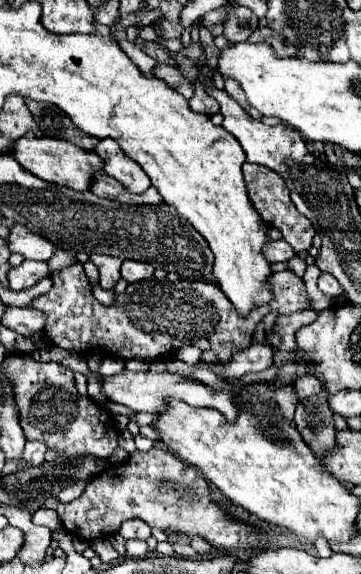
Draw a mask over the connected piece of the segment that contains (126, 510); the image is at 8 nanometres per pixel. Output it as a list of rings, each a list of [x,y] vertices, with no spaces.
[[[156,446],[148,452],[130,454],[122,466],[106,468],[88,482],[84,494],[76,500],[64,504],[60,500],[48,498],[42,508],[56,510],[64,530],[86,542],[94,542],[118,532],[120,524],[128,518],[142,518],[152,528],[172,528],[180,532],[178,542],[202,538],[224,552],[266,546],[266,534],[226,518],[226,512],[212,502],[208,482],[202,478],[202,474],[196,474],[196,468],[182,462],[176,454],[164,452]]]

